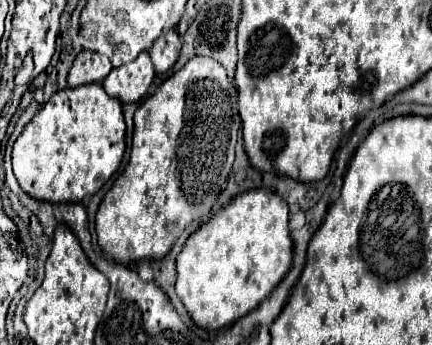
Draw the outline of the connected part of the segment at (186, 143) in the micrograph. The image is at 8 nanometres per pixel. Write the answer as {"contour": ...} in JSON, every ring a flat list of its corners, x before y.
{"contour":[[196,55,180,71,168,77,154,95,138,107,134,115,130,161,112,189,104,195,96,213,96,235,102,251,120,263,162,259,192,221,208,215,220,189,226,185,234,163,234,145,240,125,238,91,218,61]]}

